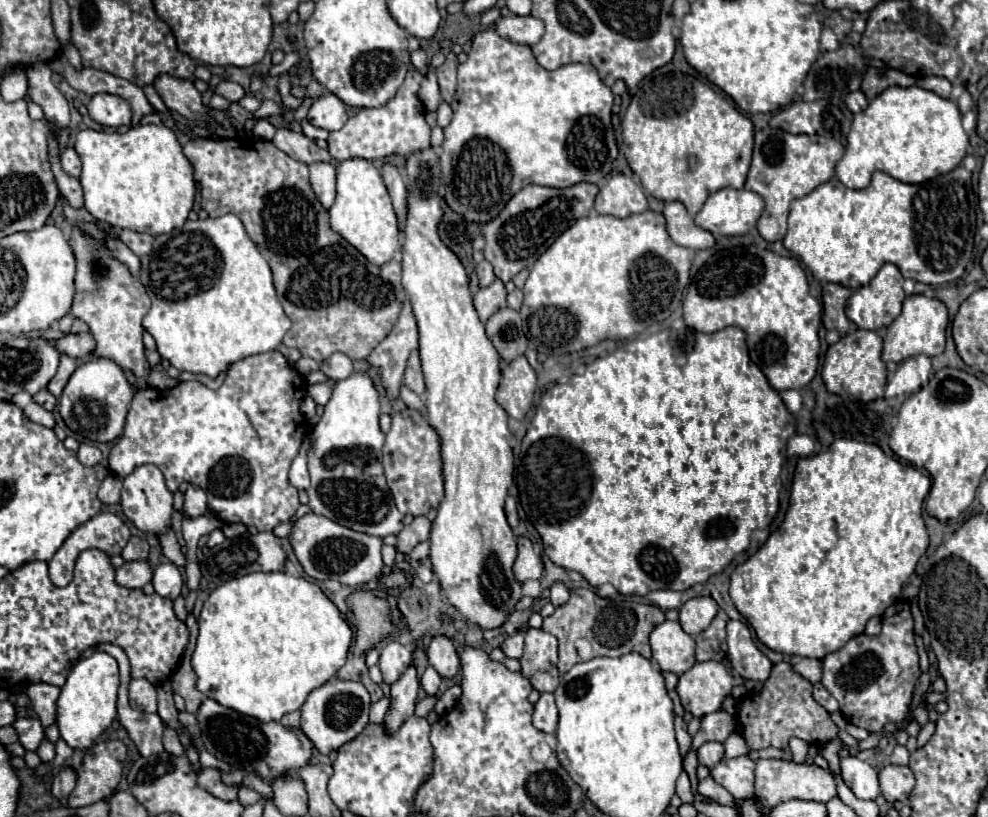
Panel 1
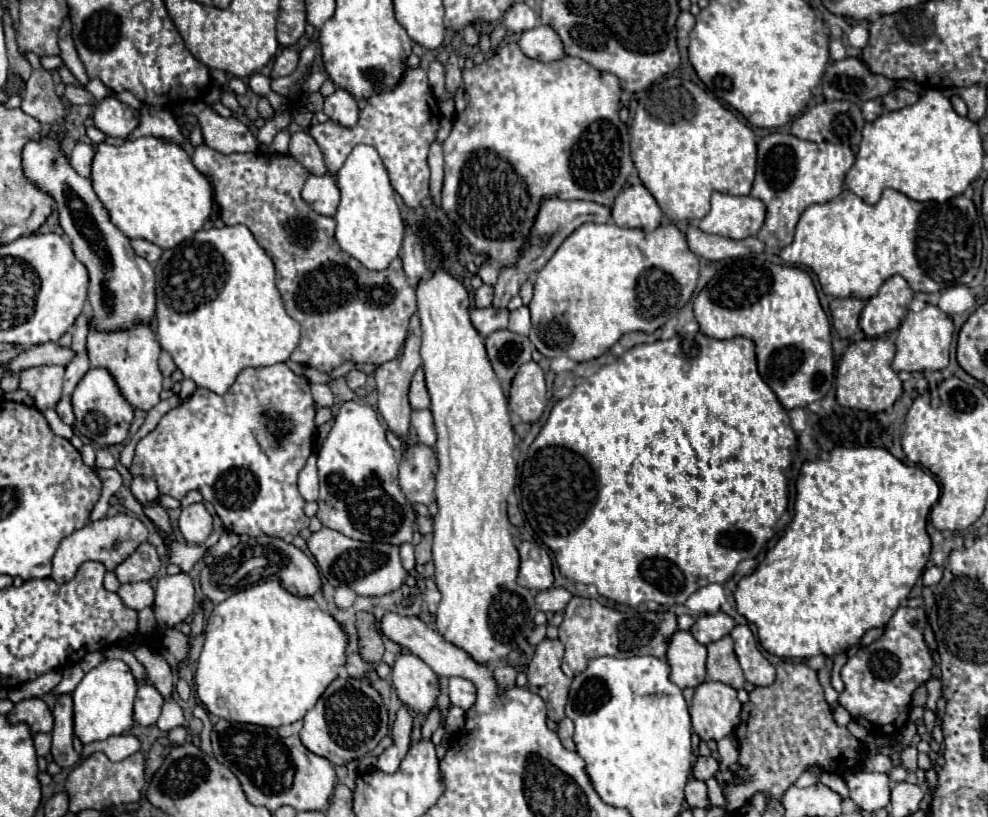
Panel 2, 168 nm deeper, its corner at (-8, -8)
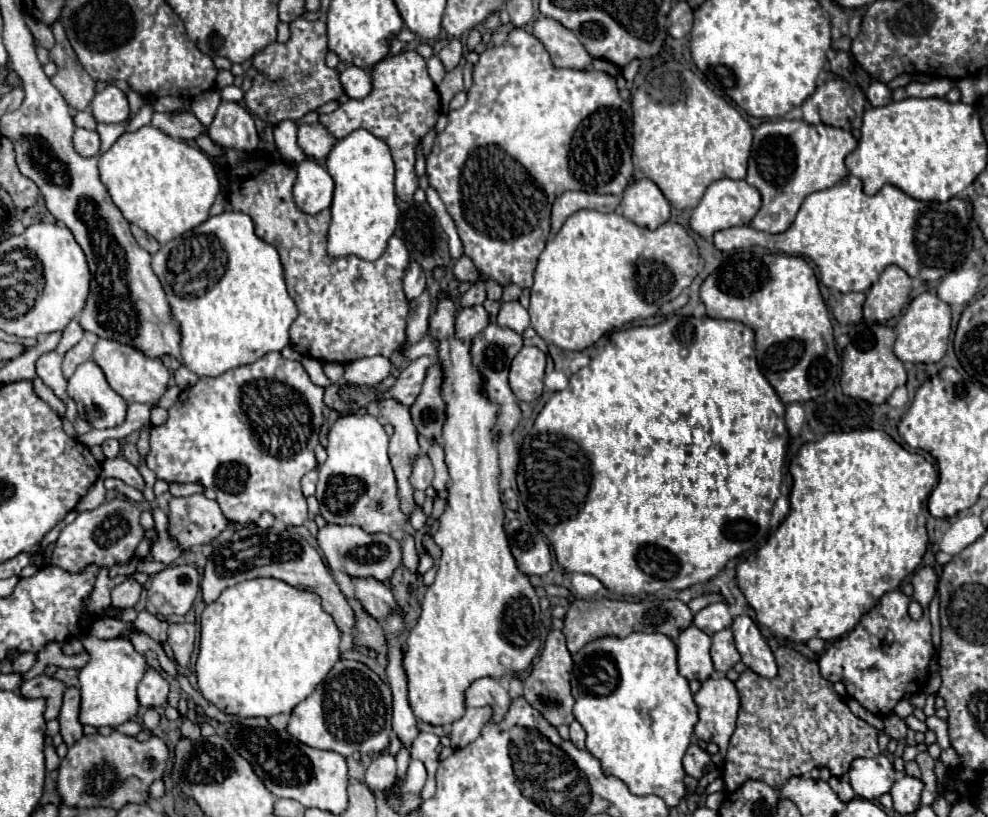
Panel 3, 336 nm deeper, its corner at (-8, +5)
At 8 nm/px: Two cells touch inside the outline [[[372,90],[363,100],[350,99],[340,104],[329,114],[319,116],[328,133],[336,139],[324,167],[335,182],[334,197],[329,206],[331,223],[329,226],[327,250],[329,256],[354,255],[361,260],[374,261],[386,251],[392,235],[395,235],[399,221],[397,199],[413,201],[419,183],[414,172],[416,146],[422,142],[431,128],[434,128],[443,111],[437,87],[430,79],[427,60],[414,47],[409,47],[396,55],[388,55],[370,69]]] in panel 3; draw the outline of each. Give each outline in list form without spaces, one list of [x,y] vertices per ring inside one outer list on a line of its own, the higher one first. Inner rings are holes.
[[[414,47],[396,55],[388,55],[370,69],[372,90],[363,100],[350,99],[329,114],[319,116],[322,124],[336,141],[343,140],[355,130],[368,130],[388,145],[395,165],[395,192],[403,202],[413,201],[419,183],[414,172],[416,146],[434,128],[443,111],[437,87],[430,79],[427,60]]]
[[[355,130],[343,140],[336,141],[323,164],[335,182],[334,197],[329,206],[331,211],[327,243],[329,256],[354,255],[366,261],[380,258],[386,251],[390,237],[395,235],[400,215],[395,192],[395,165],[388,145],[380,138],[370,134],[368,130]]]

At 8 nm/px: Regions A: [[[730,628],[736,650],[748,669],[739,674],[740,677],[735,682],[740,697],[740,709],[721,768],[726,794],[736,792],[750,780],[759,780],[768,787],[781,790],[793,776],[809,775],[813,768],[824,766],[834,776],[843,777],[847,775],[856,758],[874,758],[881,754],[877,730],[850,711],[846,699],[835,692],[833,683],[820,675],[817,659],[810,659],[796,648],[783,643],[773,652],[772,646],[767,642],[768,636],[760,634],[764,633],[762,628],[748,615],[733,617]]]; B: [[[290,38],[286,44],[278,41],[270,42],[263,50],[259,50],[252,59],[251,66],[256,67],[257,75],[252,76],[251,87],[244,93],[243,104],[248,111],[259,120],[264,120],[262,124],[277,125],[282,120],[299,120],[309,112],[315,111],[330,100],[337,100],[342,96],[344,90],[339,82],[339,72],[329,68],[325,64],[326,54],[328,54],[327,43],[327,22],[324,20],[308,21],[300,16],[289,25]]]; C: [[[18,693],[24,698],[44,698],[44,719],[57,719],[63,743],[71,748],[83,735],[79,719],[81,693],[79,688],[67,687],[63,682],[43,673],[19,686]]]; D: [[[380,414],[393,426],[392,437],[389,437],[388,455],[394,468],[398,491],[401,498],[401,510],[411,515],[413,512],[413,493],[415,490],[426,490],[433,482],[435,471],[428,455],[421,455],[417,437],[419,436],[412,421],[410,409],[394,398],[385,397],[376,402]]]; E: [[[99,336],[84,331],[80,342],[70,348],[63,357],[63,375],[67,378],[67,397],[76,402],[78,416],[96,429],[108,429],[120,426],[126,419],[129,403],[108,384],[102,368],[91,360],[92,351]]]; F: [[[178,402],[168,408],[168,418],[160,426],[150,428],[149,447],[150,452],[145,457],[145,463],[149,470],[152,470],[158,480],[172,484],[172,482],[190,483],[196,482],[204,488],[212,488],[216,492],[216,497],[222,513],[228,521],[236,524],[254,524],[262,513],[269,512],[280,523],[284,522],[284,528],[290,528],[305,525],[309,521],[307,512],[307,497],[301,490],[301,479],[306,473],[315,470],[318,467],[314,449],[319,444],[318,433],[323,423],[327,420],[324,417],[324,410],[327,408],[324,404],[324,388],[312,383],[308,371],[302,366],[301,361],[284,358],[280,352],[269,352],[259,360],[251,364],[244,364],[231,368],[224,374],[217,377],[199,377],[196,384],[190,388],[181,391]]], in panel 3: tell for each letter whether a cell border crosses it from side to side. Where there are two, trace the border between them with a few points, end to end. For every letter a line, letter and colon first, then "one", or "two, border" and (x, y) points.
A: two, border (773, 652), (776, 662), (774, 677), (764, 677), (748, 669)
B: one
C: two, border (67, 687), (62, 694), (61, 707), (56, 716), (57, 718)
D: two, border (420, 455), (412, 462), (408, 476), (409, 484), (415, 489)
E: two, border (90, 360), (84, 361), (67, 379)
F: one

